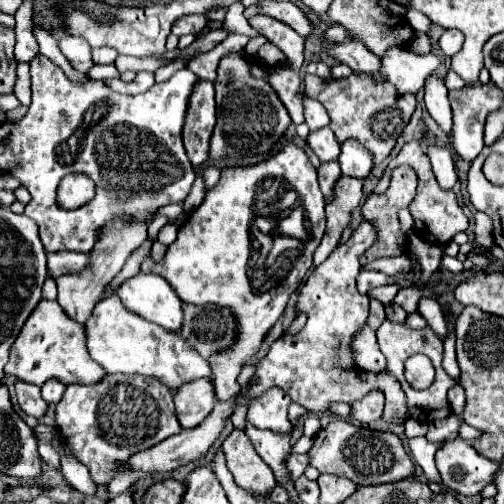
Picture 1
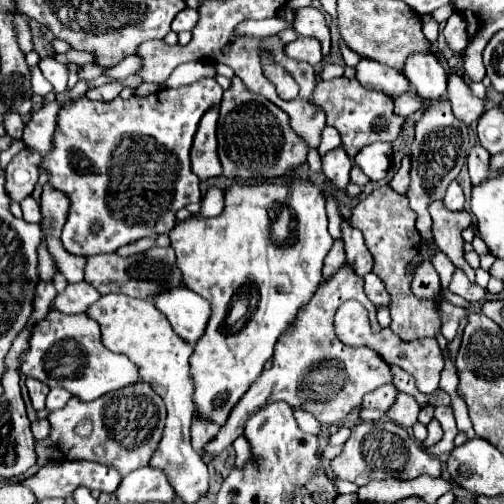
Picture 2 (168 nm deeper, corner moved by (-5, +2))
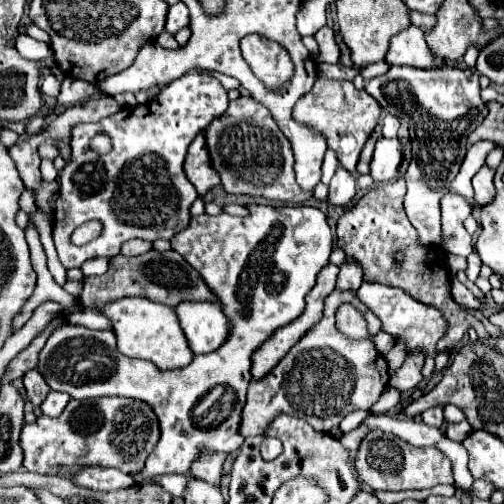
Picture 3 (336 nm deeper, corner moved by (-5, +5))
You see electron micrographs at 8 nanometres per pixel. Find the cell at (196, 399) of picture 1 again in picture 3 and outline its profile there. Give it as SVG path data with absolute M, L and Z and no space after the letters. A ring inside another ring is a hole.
M206 455L204 459L198 459L192 467L190 467L190 473L192 477L196 479L202 479L206 483L220 483L220 477L222 477L222 465L226 461L226 455Z

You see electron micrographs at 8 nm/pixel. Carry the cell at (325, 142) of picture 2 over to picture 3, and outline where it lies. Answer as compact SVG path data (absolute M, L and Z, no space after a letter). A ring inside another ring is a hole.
M326 151L324 163L322 163L322 183L324 183L324 185L330 183L330 179L332 179L336 167L338 167L338 159L336 159L336 155L332 155L332 151Z

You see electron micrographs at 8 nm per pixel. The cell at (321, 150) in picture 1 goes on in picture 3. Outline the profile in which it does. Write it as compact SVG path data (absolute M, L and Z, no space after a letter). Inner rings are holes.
M338 167L336 175L330 181L328 201L336 207L346 207L354 197L356 197L356 179L348 175L348 171Z

